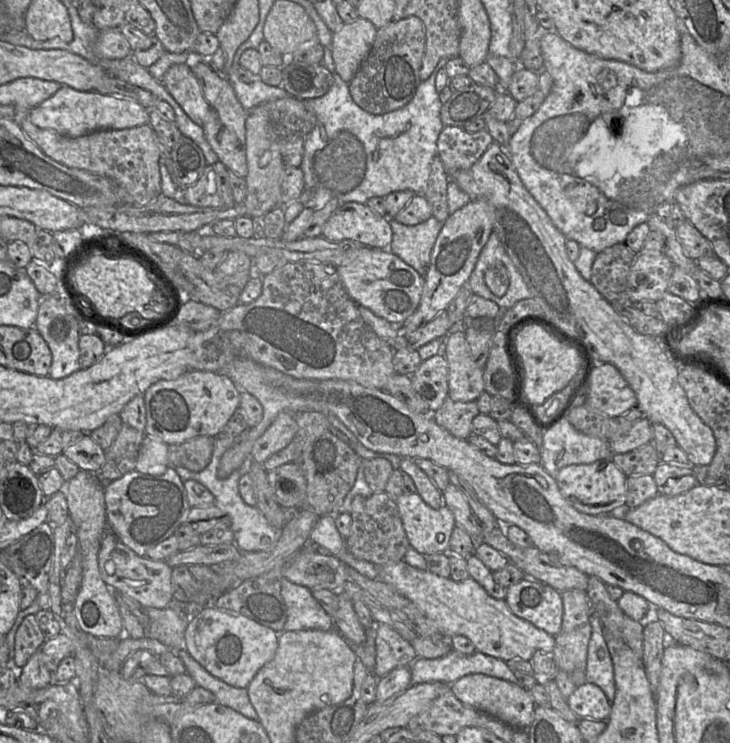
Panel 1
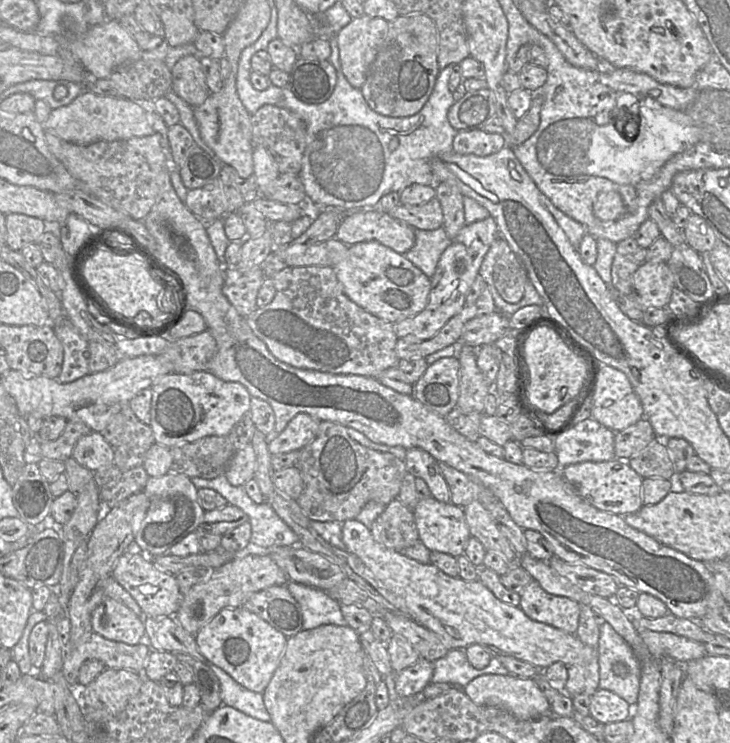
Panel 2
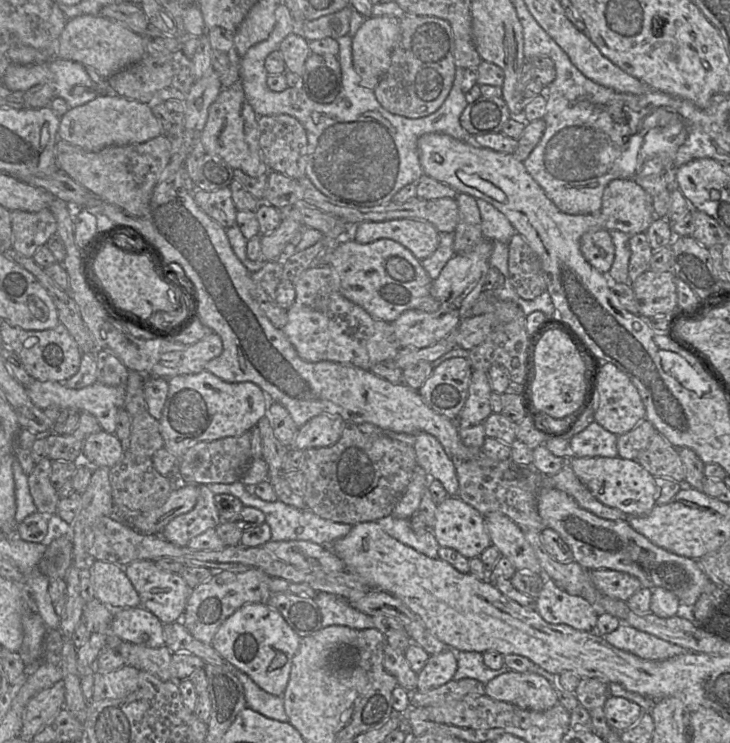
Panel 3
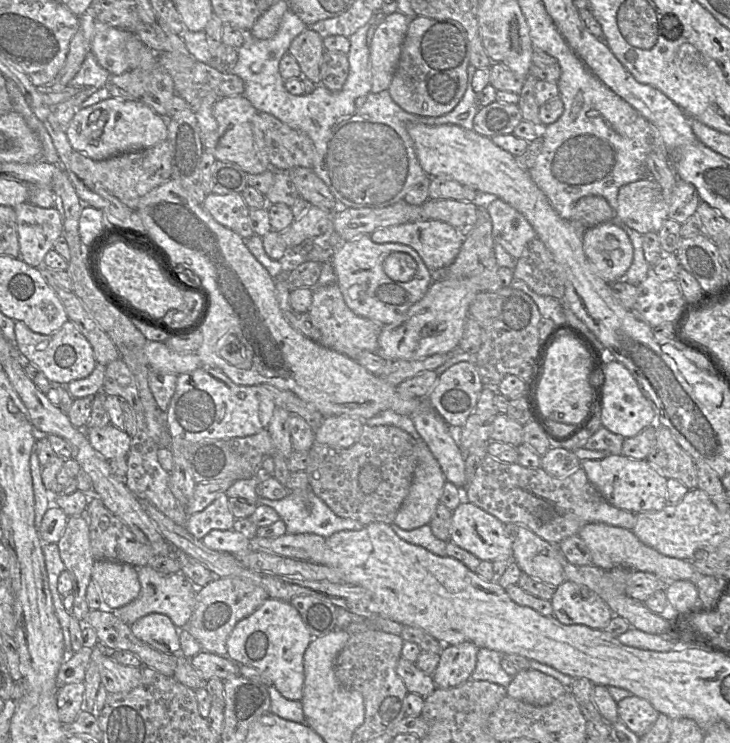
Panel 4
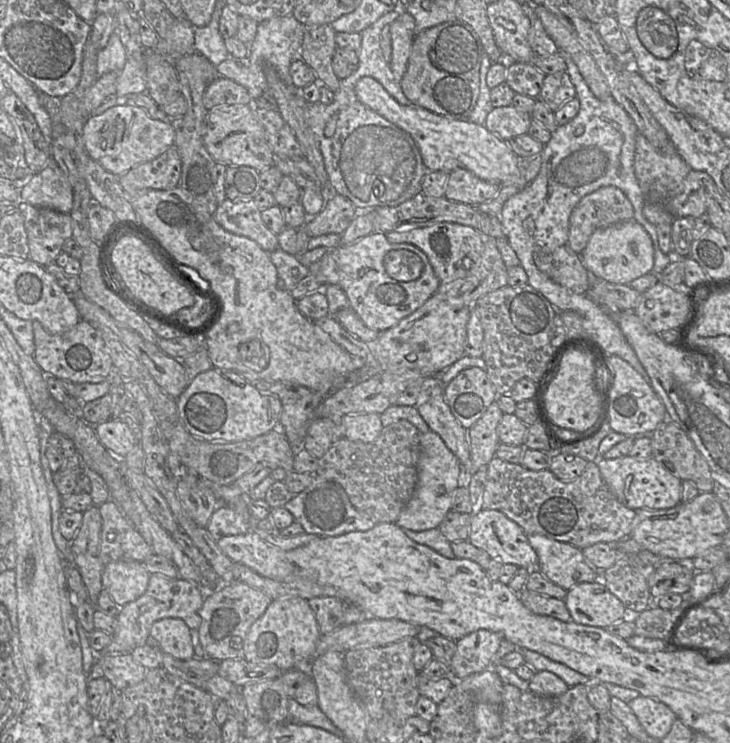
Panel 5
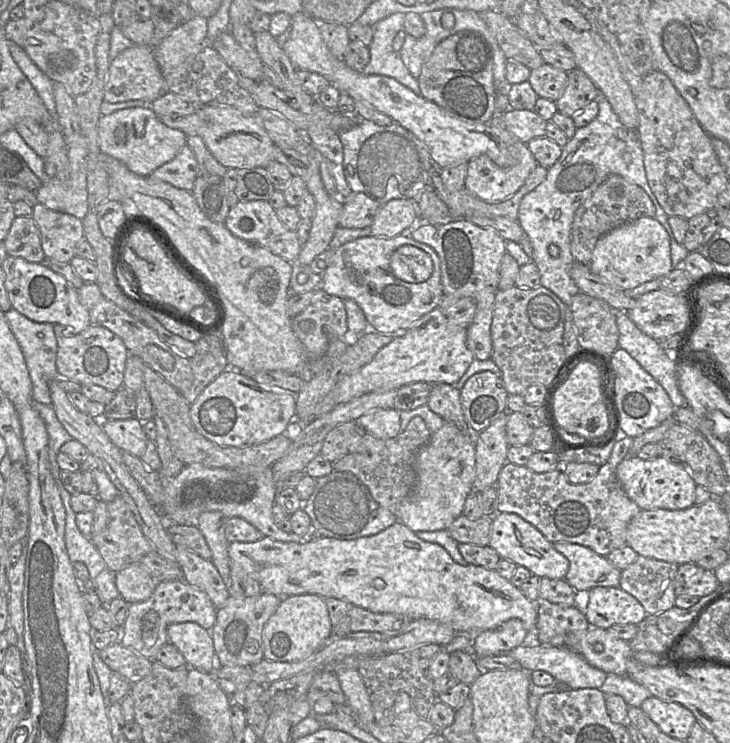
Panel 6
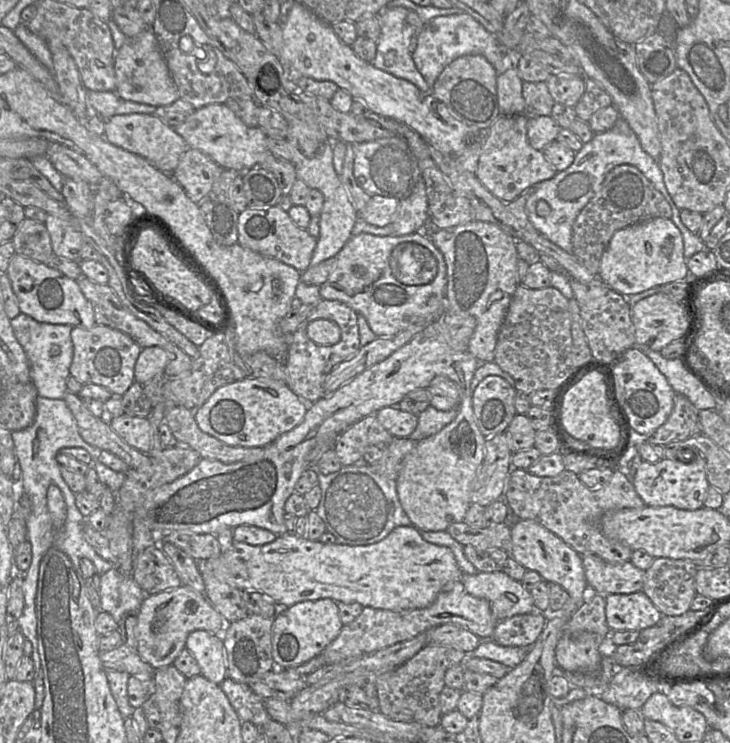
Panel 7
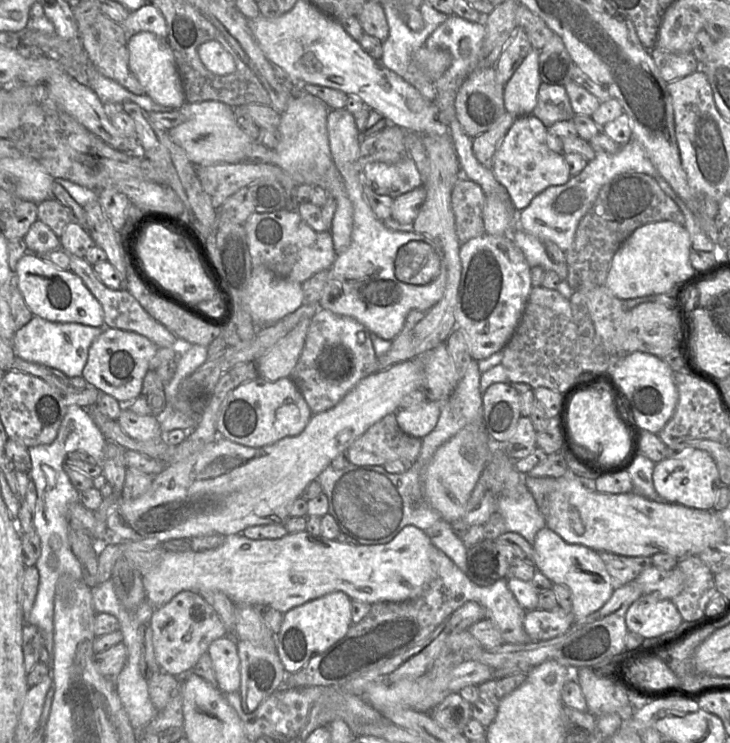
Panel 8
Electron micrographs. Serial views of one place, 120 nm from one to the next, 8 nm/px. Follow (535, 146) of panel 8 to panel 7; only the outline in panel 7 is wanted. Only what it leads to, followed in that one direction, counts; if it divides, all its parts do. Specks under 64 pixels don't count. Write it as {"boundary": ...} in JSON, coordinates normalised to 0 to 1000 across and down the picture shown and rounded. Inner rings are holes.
{"boundary":[[[718,155],[685,156],[662,179],[662,195],[651,237],[662,250],[689,272],[700,272],[737,246],[755,241],[764,231],[742,203],[733,202],[722,187]]]}

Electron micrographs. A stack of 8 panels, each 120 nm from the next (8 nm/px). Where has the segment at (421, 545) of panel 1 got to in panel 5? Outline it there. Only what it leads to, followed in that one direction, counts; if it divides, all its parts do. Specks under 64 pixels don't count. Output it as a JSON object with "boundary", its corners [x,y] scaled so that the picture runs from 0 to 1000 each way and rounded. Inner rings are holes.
{"boundary":[[[653,685],[647,692],[641,728],[688,759],[704,759],[726,769],[736,767],[736,746],[725,732],[722,719],[708,704],[682,686]]]}

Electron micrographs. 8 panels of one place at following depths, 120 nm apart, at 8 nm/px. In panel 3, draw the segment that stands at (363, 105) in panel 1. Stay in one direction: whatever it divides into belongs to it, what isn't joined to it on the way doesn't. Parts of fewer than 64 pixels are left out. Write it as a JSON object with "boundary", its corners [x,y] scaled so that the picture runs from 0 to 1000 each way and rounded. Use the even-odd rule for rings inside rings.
{"boundary":[[[555,20],[548,26],[534,89],[511,124],[536,153],[560,160],[584,157],[597,151],[614,131],[625,92],[622,48],[615,30],[599,23]]]}

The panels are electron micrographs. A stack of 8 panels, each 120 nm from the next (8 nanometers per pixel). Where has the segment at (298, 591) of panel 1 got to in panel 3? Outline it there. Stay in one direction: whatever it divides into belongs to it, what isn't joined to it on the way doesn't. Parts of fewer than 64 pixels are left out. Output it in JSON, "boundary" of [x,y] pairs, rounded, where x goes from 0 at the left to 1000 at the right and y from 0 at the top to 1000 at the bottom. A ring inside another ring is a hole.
{"boundary":[[[438,795],[429,806],[438,820],[442,844],[468,841],[490,849],[512,845],[510,830],[484,818],[470,803]]]}

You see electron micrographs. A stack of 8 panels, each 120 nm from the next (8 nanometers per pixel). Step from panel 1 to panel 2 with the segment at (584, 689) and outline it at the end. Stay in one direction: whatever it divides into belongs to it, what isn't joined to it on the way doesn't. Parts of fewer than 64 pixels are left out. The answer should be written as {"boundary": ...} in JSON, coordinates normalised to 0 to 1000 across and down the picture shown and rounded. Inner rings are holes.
{"boundary":[[[819,926],[808,937],[807,964],[826,973],[860,969],[867,950],[836,929]]]}

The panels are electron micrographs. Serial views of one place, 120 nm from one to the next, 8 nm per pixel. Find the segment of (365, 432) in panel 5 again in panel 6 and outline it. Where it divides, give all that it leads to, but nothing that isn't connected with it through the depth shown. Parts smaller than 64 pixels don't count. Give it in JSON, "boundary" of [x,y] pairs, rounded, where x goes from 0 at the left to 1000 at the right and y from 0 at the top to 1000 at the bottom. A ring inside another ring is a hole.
{"boundary":[[[514,550],[486,567],[503,584],[521,591],[544,587],[549,580],[548,553],[541,550]]]}

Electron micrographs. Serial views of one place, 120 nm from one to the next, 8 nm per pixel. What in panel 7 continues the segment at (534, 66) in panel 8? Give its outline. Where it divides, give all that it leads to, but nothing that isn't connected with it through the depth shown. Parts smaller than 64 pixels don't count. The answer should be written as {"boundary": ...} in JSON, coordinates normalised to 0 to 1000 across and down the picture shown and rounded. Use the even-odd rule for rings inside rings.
{"boundary":[[[705,89],[682,101],[681,136],[688,156],[715,155],[719,145],[716,112]]]}

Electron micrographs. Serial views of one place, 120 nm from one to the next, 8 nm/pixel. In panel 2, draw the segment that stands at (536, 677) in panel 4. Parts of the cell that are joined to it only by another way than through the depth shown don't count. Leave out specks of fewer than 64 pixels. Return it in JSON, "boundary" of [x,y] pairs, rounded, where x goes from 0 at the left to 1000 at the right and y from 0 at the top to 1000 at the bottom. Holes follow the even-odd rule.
{"boundary":[[[664,907],[649,913],[633,929],[651,948],[689,953],[711,969],[727,969],[752,958],[751,941],[727,913]]]}

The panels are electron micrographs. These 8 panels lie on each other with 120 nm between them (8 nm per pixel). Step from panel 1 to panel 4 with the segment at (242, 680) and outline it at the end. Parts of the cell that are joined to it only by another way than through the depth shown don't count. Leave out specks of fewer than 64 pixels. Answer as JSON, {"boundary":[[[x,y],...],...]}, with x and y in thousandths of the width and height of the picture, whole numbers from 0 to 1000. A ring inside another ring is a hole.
{"boundary":[[[367,805],[344,828],[329,834],[311,860],[311,883],[326,894],[351,899],[360,910],[373,917],[386,937],[396,942],[411,943],[416,925],[416,879],[427,863],[423,848],[418,843],[410,824],[397,812],[382,806]]]}

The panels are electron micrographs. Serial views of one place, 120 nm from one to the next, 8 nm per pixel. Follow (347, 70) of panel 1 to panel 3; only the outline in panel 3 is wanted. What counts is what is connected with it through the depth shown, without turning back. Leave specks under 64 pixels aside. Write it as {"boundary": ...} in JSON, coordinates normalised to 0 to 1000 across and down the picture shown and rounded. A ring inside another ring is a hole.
{"boundary":[[[507,22],[482,48],[482,83],[496,117],[511,122],[530,97],[547,32],[542,23]]]}

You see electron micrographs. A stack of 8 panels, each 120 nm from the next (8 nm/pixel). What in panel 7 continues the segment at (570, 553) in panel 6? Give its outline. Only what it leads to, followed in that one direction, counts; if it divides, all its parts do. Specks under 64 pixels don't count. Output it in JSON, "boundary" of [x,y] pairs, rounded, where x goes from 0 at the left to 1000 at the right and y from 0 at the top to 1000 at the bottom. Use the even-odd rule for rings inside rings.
{"boundary":[[[796,747],[807,791],[818,799],[879,797],[884,769],[863,756],[834,758],[811,747]]]}

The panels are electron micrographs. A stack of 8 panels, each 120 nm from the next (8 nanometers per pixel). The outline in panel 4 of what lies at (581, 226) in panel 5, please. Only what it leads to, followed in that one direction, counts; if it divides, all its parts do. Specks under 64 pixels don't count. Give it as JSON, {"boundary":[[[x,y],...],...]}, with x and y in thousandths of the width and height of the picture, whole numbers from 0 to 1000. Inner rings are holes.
{"boundary":[[[803,264],[796,266],[784,281],[784,295],[804,307],[840,297],[842,283],[823,264]]]}

